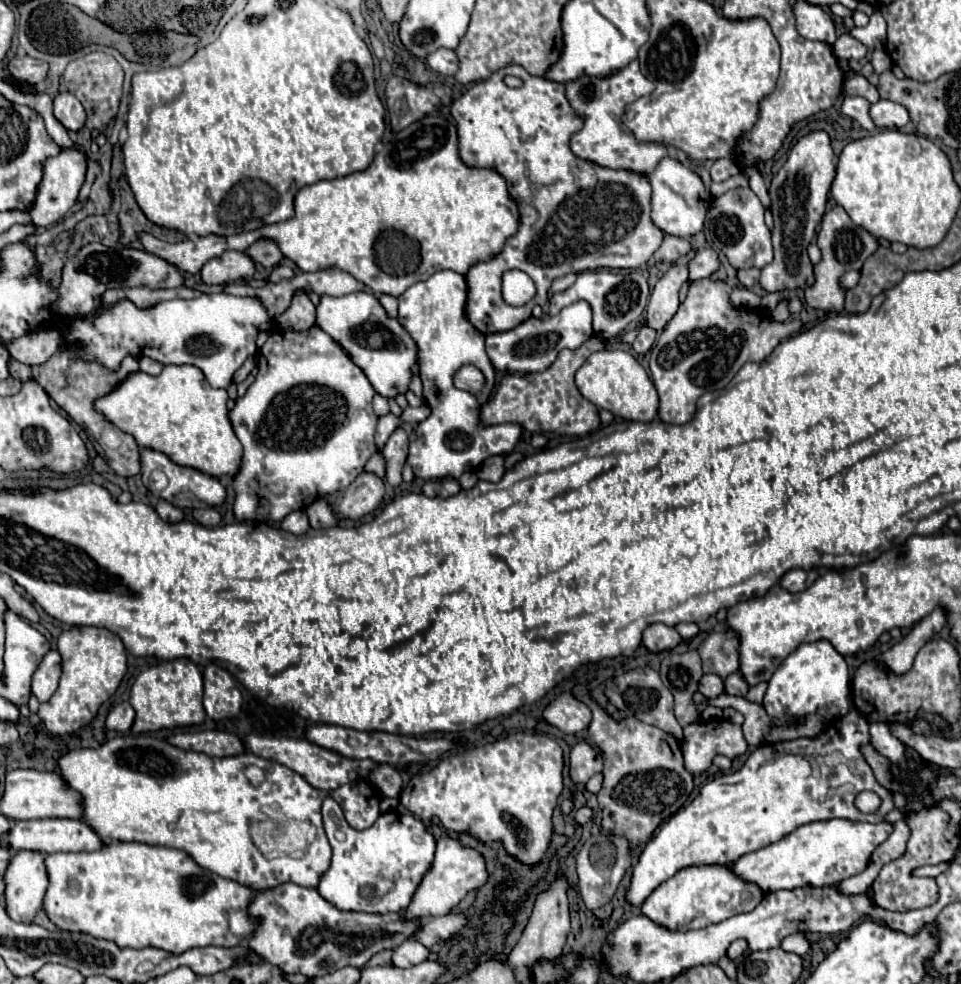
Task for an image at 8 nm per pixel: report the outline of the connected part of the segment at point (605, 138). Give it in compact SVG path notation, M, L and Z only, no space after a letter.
M632 61L620 71L610 73L608 77L592 77L592 75L580 75L574 81L564 83L566 99L574 113L584 121L582 129L572 135L570 147L572 151L586 161L592 161L596 165L608 167L608 169L624 169L638 175L648 175L654 171L658 161L666 157L666 147L656 143L638 143L632 135L632 131L622 123L622 113L628 103L634 103L638 97L648 95L654 91L654 83L648 81L638 67L638 61Z

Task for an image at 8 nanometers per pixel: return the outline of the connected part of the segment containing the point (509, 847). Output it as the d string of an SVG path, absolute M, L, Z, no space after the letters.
M513 732L508 734L504 738L500 738L493 743L488 743L483 746L473 747L470 750L464 750L457 753L451 753L444 756L444 759L438 763L438 767L430 773L420 773L414 775L409 783L403 788L400 794L400 803L412 811L416 817L420 817L422 821L430 821L432 815L436 815L440 819L440 823L446 827L446 829L452 829L456 833L470 833L474 839L482 841L482 843L492 843L492 841L498 841L504 845L504 851L514 857L516 861L524 863L524 865L538 865L544 857L546 857L546 851L550 847L550 839L552 839L552 813L556 809L556 803L558 803L558 797L562 793L562 785L564 785L564 751L562 747L558 745L553 737L549 737L544 733L537 732Z

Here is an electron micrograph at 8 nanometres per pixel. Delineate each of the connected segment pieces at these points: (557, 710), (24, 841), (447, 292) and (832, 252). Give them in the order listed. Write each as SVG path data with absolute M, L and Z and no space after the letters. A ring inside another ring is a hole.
M560 693L556 699L552 699L546 705L542 717L564 733L578 733L592 721L590 709L570 693Z
M38 819L38 821L16 821L10 831L2 835L2 845L14 851L40 851L40 853L58 853L58 851L94 851L102 845L102 839L78 819Z
M442 271L430 275L426 281L414 283L406 293L398 297L400 299L398 321L418 343L420 379L424 385L426 403L432 409L430 417L418 425L410 441L410 453L408 453L408 465L414 469L414 475L422 479L444 479L444 477L460 479L460 475L466 471L478 471L488 457L510 453L524 431L516 423L504 423L492 427L480 425L478 405L482 405L482 401L486 401L488 395L492 393L494 367L486 357L482 333L478 333L470 325L470 321L466 321L464 315L466 293L468 285L464 275ZM466 363L476 365L486 377L482 391L476 395L460 391L452 383L454 371L458 371Z
M834 205L820 223L818 247L822 251L822 261L814 267L816 283L804 291L804 303L812 309L841 313L844 309L844 291L838 287L838 279L846 271L860 271L864 261L880 247L878 239L864 227L856 225L840 205Z

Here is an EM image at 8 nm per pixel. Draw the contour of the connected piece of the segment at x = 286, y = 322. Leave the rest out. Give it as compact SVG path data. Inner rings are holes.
M296 293L288 311L276 319L284 331L306 331L316 325L316 307L308 295Z

